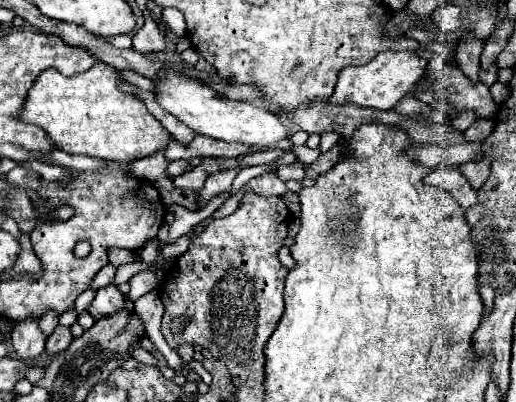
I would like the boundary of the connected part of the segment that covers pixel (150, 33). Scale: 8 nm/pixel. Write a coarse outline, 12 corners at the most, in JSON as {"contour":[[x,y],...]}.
{"contour":[[147,17],[133,35],[139,53],[165,49],[165,37],[157,23]]}

